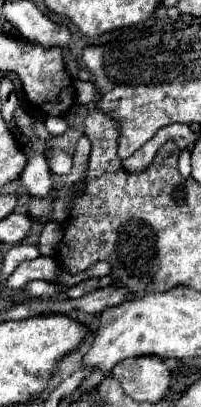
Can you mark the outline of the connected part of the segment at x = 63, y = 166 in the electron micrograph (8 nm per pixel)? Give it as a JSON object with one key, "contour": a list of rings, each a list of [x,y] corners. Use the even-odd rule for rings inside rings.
{"contour":[[[47,148],[47,162],[49,162],[49,168],[51,172],[55,174],[69,174],[71,172],[71,166],[73,166],[73,156],[67,154],[65,150],[59,150],[59,148]]]}

